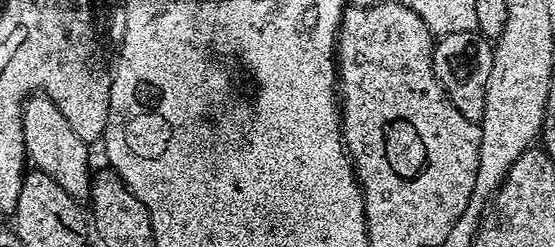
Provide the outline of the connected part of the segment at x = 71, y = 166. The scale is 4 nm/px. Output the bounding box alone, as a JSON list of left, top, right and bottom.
[22,94,94,199]

